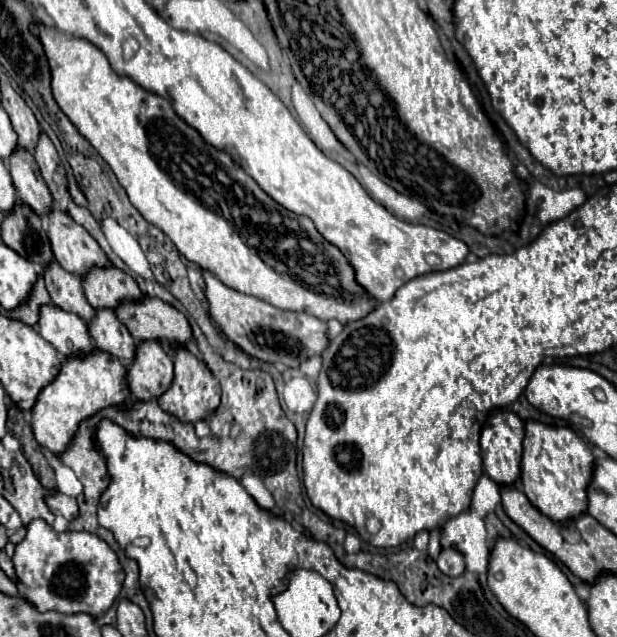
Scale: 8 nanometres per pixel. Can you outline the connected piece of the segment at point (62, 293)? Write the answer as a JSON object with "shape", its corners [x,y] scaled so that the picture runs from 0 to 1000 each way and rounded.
{"shape":[[[86,411],[86,418],[79,418],[73,424],[70,436],[73,436],[73,449],[83,462],[83,471],[92,484],[131,496],[141,509],[154,499],[154,484],[138,468],[131,436],[125,436],[122,430],[112,430],[92,411]]]}

